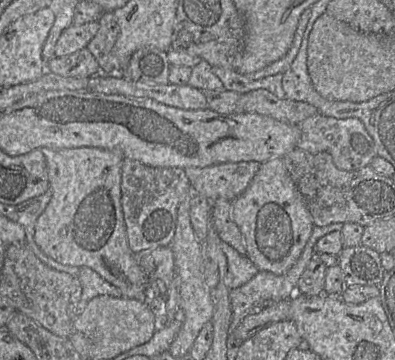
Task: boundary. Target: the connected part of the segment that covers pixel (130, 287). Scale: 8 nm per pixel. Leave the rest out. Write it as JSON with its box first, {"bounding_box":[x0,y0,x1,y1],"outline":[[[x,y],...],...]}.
{"bounding_box":[34,147,166,330],"outline":[[[77,147],[77,148],[61,148],[61,149],[50,149],[42,148],[44,156],[46,158],[47,164],[47,174],[49,181],[49,190],[52,192],[52,197],[50,202],[46,206],[45,210],[38,217],[35,228],[34,228],[34,242],[37,247],[48,257],[57,261],[63,265],[70,265],[75,267],[89,267],[96,271],[101,277],[103,277],[110,284],[116,286],[121,291],[121,296],[126,298],[136,299],[144,304],[146,304],[154,313],[156,317],[156,330],[164,328],[162,325],[162,320],[164,318],[164,297],[166,295],[161,295],[160,291],[157,290],[157,286],[151,286],[149,278],[141,268],[139,264],[139,256],[131,251],[126,234],[126,225],[124,221],[124,215],[121,205],[121,169],[123,162],[125,160],[124,156],[115,151],[97,148],[97,147]]]}

